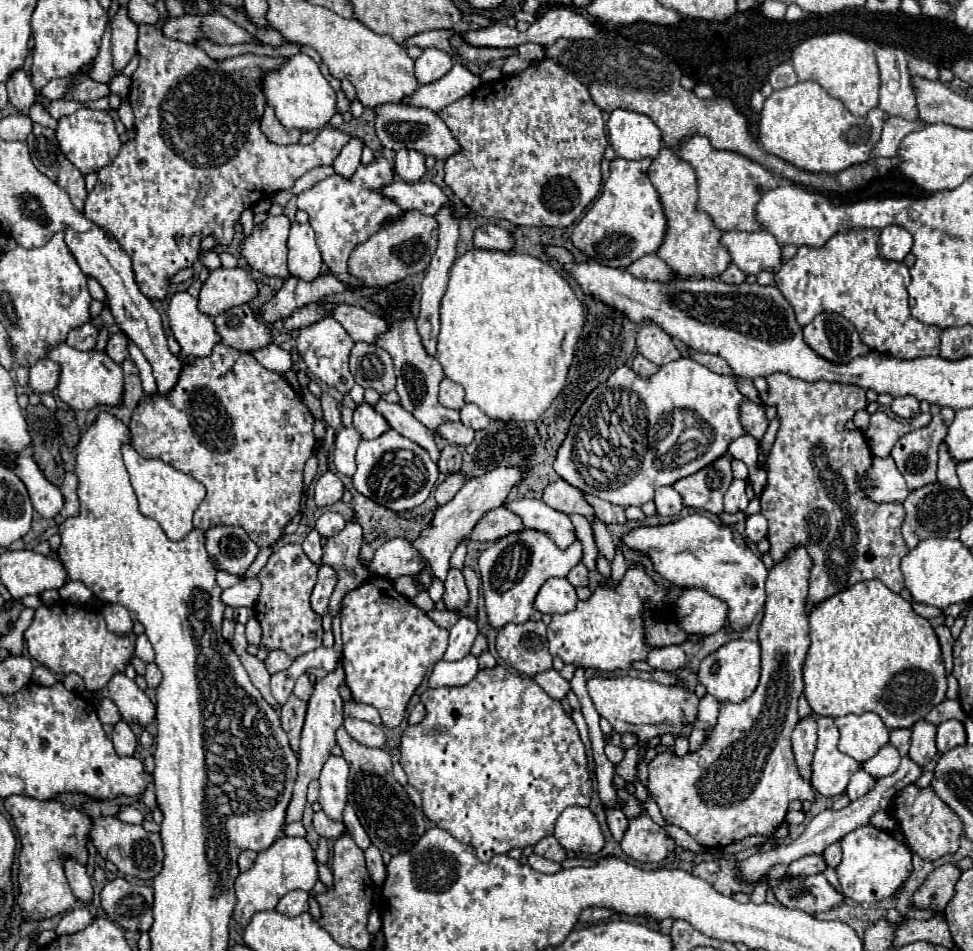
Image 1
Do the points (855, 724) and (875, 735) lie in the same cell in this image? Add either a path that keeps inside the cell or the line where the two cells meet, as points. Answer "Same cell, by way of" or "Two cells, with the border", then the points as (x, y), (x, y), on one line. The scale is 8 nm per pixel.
Same cell, by way of (865, 731)

